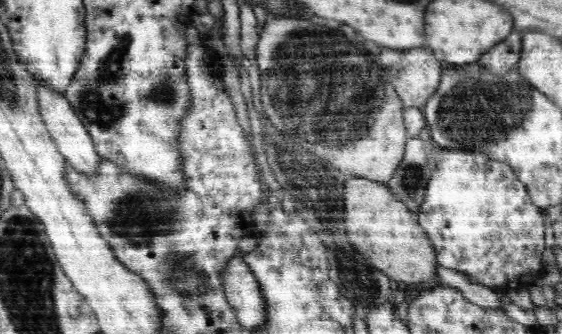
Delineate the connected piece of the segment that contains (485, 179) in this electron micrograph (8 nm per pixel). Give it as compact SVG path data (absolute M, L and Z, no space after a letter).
M433 148L432 155L433 173L426 187L426 199L418 213L418 223L436 249L439 266L458 271L471 283L488 288L528 289L546 268L542 261L545 249L542 208L534 205L526 186L507 163L494 161L485 153L468 153L457 149Z

